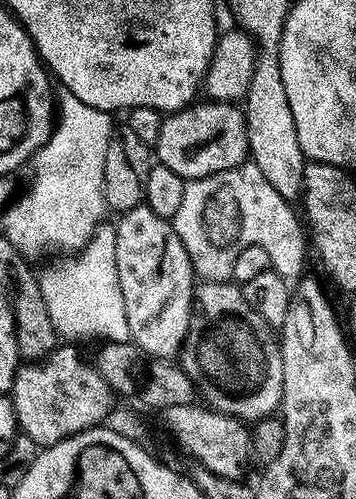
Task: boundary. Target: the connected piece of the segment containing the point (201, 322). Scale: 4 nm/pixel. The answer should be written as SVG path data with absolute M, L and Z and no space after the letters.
M201 281L193 288L193 312L185 343L181 346L179 366L194 383L200 402L211 411L234 415L242 421L270 418L280 408L283 397L283 357L279 335L259 312L246 301L240 286L232 281Z

